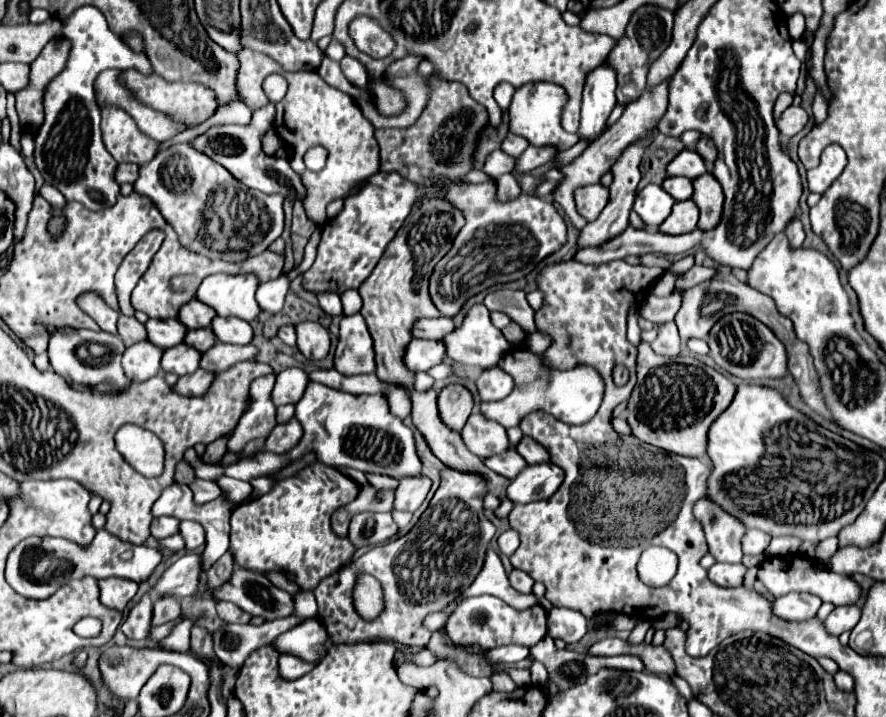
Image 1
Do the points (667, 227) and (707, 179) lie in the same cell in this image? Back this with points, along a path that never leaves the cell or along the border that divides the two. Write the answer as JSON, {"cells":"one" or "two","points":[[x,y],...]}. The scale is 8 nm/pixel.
{"cells":"two","points":[[692,199],[696,203],[696,206],[699,208],[700,211],[697,229]]}

